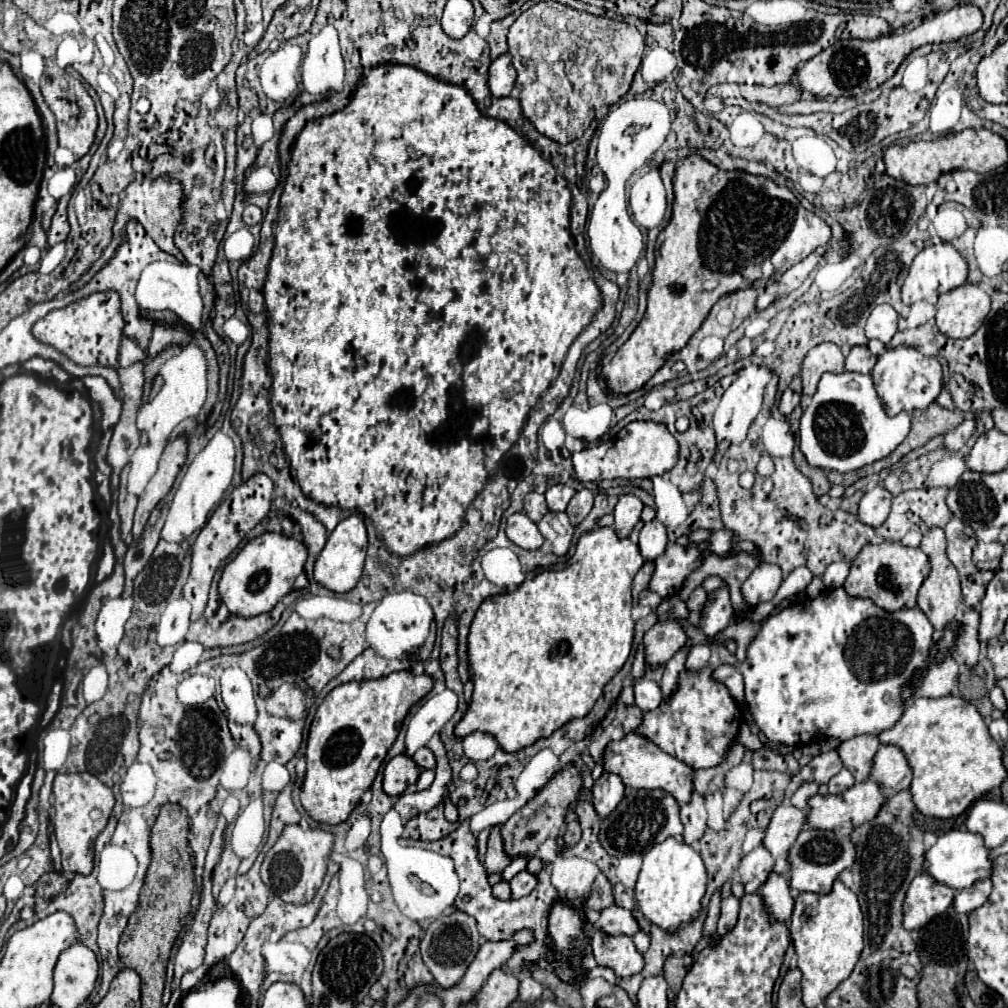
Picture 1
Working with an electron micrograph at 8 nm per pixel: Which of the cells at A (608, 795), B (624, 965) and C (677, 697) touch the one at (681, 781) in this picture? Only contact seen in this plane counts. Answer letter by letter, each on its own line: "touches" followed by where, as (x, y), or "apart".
A: touches (618, 775)
B: apart
C: touches (664, 750)

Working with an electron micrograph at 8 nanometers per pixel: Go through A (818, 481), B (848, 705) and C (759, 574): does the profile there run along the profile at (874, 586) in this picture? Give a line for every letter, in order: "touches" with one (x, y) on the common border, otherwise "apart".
A: apart
B: touches (874, 602)
C: apart

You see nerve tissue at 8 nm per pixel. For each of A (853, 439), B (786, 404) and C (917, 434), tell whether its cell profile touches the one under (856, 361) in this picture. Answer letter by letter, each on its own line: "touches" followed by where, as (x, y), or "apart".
A: touches (857, 372)
B: apart
C: apart

